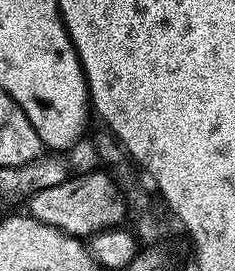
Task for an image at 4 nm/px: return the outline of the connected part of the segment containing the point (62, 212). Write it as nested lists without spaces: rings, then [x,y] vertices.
[[[85,172],[82,176],[70,175],[69,179],[59,182],[59,186],[40,188],[28,197],[28,215],[34,216],[47,226],[55,226],[68,236],[87,238],[94,232],[105,228],[115,228],[122,223],[127,204],[124,199],[117,200],[119,184],[105,172]]]

